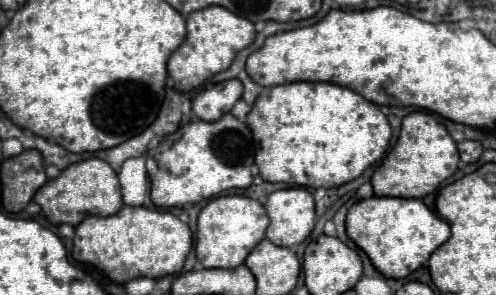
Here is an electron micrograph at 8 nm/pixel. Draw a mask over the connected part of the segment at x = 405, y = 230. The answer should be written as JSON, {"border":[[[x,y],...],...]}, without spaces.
{"border":[[[370,197],[350,207],[346,233],[368,255],[378,273],[386,279],[404,279],[428,263],[428,257],[450,237],[450,225],[434,215],[422,199]]]}

